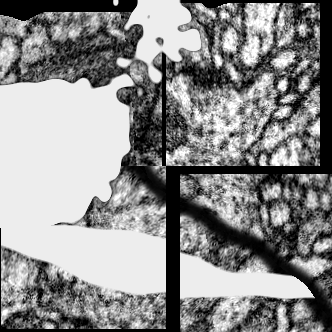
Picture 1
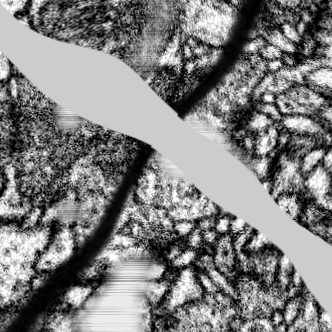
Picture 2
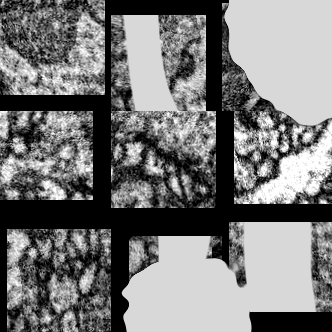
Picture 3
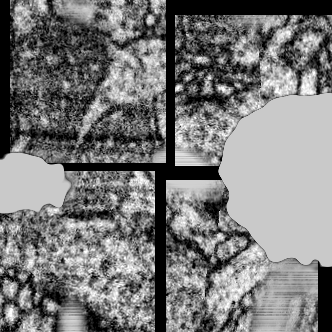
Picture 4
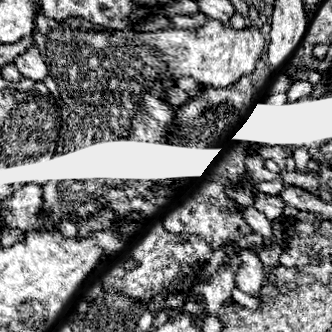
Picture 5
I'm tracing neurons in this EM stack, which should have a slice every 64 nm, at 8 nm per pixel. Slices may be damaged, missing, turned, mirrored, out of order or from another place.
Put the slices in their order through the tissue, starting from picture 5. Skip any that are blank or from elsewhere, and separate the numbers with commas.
5, 2, 1, 3, 4

